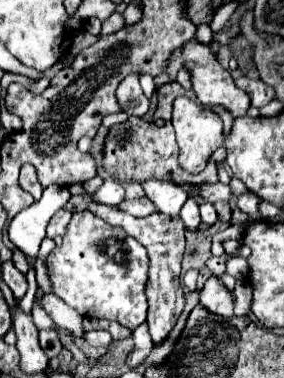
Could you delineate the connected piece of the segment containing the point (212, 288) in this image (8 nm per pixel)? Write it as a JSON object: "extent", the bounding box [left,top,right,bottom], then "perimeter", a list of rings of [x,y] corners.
{"extent":[200,276,234,318],"perimeter":[[[212,276],[206,280],[204,288],[200,290],[200,304],[218,316],[230,318],[234,314],[234,298],[232,294]]]}

